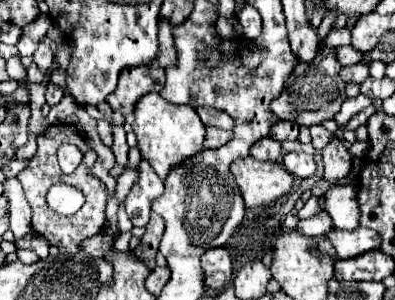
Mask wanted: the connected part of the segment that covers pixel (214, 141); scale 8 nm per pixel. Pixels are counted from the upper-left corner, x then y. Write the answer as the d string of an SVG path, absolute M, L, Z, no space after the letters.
M206 128L206 148L210 148L210 150L224 146L230 138L232 138L232 132L218 130L218 128Z

